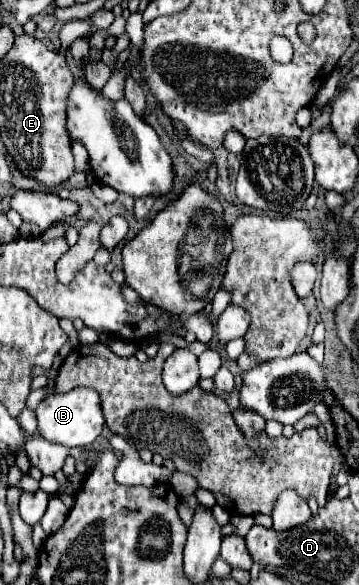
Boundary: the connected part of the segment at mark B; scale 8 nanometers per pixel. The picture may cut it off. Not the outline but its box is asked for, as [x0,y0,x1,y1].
[36,387,104,447]

